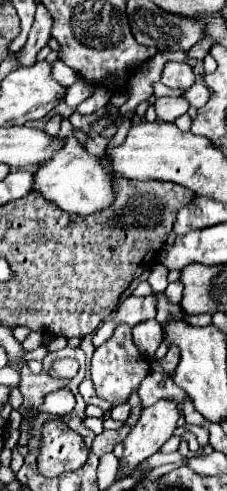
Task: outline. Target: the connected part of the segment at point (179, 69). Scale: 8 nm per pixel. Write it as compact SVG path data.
M167 62L163 68L163 74L161 74L161 82L169 88L177 88L177 90L185 92L187 88L193 86L195 74L193 74L191 66L185 62Z

